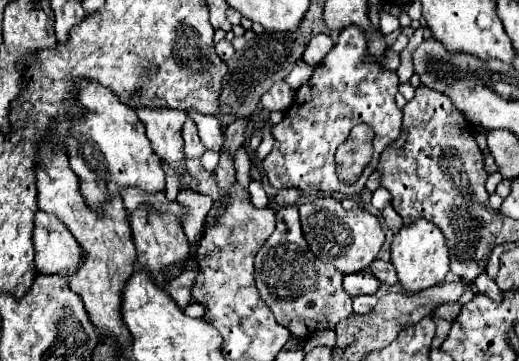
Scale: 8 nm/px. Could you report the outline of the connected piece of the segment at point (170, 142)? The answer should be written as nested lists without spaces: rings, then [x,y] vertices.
[[[136,109],[140,121],[146,125],[146,135],[152,143],[154,153],[162,159],[168,161],[172,171],[176,173],[180,187],[190,189],[194,193],[198,187],[198,179],[192,177],[188,171],[180,169],[178,163],[184,159],[182,151],[182,125],[186,121],[184,111],[168,111],[168,109]]]

